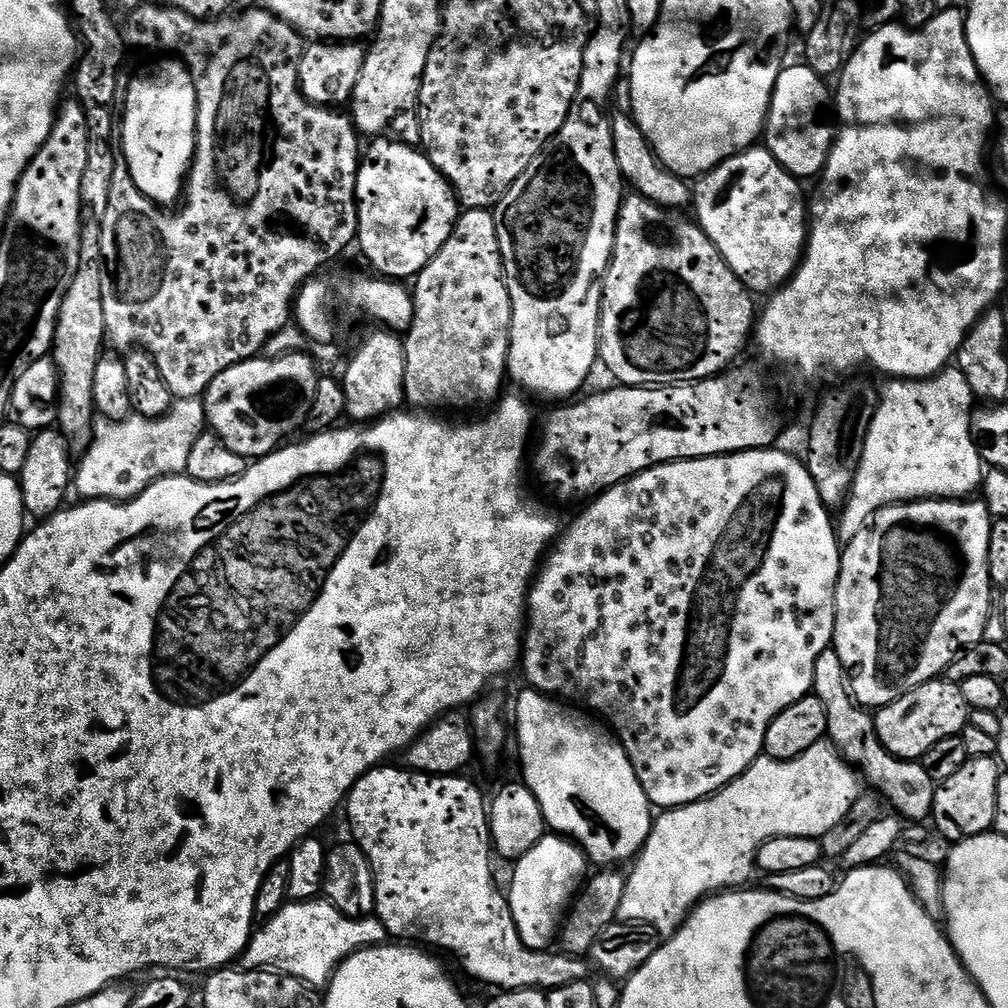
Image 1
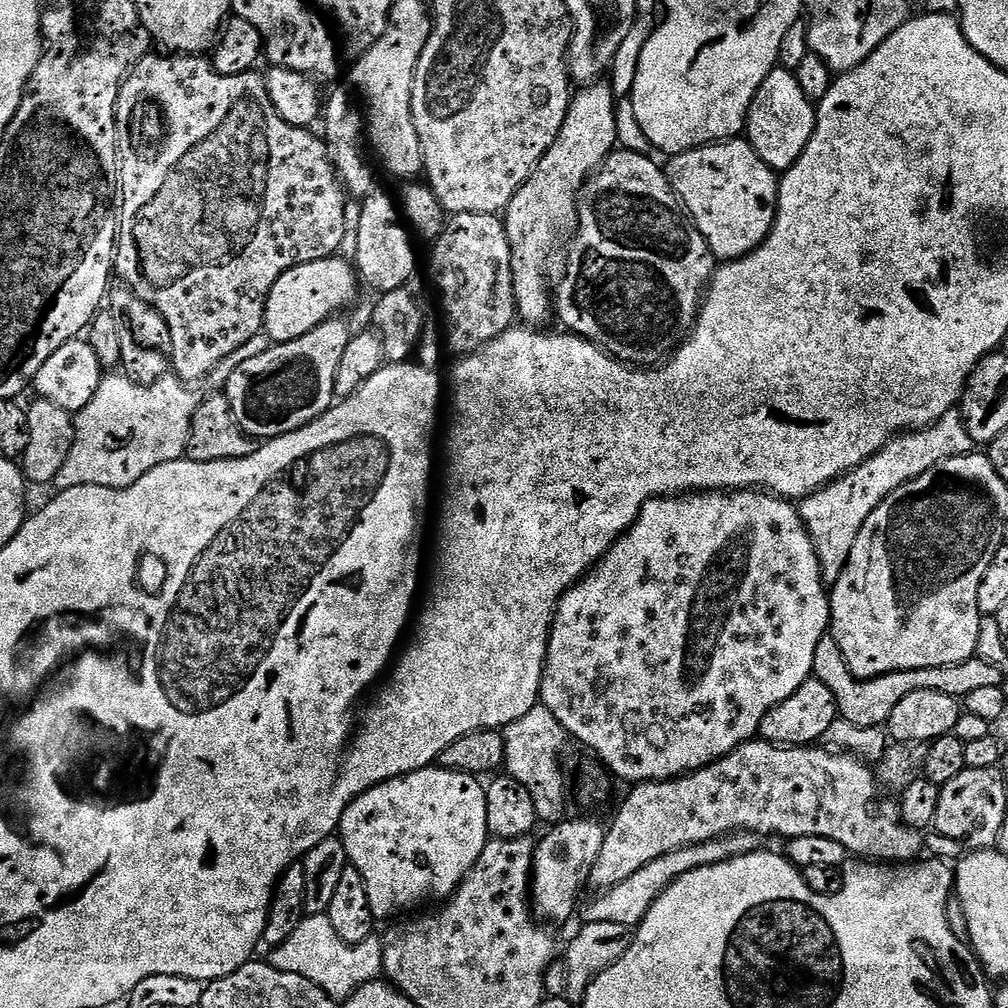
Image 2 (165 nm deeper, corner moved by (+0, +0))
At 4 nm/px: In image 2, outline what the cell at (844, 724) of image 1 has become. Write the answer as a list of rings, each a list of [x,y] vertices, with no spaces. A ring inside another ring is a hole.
[[[831,638],[818,642],[818,650],[814,650],[812,676],[821,680],[829,688],[830,694],[834,694],[839,719],[854,722],[854,726],[875,728],[887,725],[890,714],[894,714],[894,706],[898,706],[898,702],[906,698],[906,694],[914,694],[918,690],[938,690],[942,694],[962,698],[974,690],[1002,684],[1000,669],[979,658],[941,668],[915,668],[905,672],[891,672],[885,676],[861,678],[850,670],[842,650],[838,650],[838,642]]]

